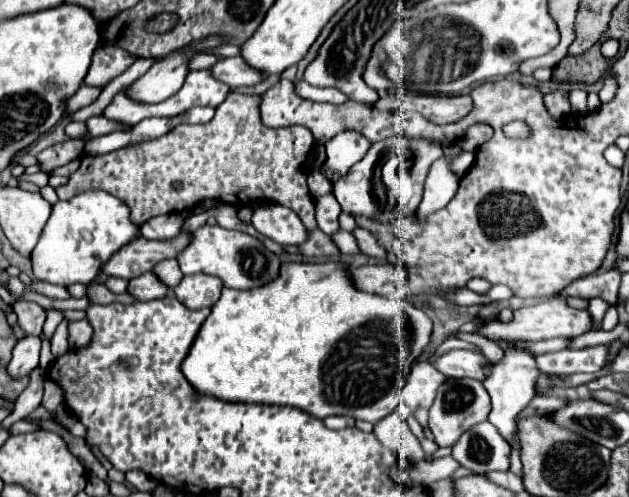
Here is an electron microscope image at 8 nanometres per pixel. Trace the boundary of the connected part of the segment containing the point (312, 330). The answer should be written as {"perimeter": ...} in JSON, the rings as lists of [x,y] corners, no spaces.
{"perimeter":[[[287,262],[287,264],[281,264],[279,276],[273,282],[269,282],[267,286],[259,286],[253,290],[223,288],[219,302],[211,308],[211,314],[203,322],[203,326],[201,326],[201,330],[199,330],[191,350],[189,350],[189,356],[183,362],[183,374],[189,378],[189,382],[199,392],[209,394],[209,396],[217,396],[217,398],[223,398],[229,402],[293,406],[293,408],[299,408],[299,410],[311,414],[315,418],[321,418],[321,420],[327,416],[333,416],[333,414],[345,414],[345,416],[353,416],[353,418],[377,424],[379,420],[383,420],[385,416],[389,416],[397,408],[399,390],[403,388],[403,382],[407,380],[407,374],[411,372],[411,364],[419,358],[423,348],[429,344],[429,336],[431,336],[431,320],[423,310],[415,308],[413,304],[409,304],[403,298],[385,298],[385,296],[369,294],[369,292],[355,288],[355,284],[351,282],[349,268],[345,264],[341,270],[341,262],[323,262],[323,264]]]}

